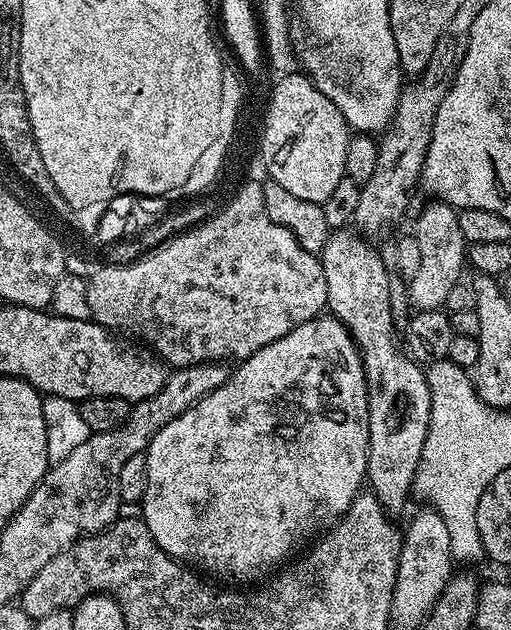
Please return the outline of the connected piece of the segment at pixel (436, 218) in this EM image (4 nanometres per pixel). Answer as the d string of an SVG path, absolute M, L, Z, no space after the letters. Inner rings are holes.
M432 201L432 204L421 213L416 219L416 228L414 234L418 241L418 250L420 251L420 263L418 264L418 273L414 273L412 279L407 280L408 298L411 306L416 311L434 311L444 307L446 297L450 297L450 289L461 282L463 271L466 271L466 244L462 237L462 228L458 226L458 217L460 211L448 203Z

